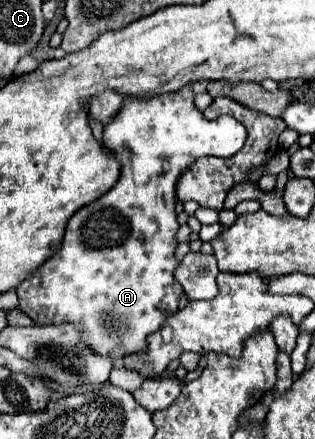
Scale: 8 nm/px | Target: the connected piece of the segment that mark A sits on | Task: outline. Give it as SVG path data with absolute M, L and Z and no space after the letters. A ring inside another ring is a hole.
M191 84L183 86L179 92L151 98L125 96L123 108L111 118L103 132L103 144L115 152L121 162L119 182L99 200L73 214L65 228L61 250L17 286L19 306L35 324L79 324L85 332L83 340L91 350L115 360L131 352L141 352L147 344L147 336L163 324L167 314L177 310L183 288L173 278L173 272L179 266L173 256L177 248L175 234L179 230L175 214L175 182L195 158L229 158L241 150L247 138L245 126L231 116L207 120L203 112L195 108L193 98L195 92Z

